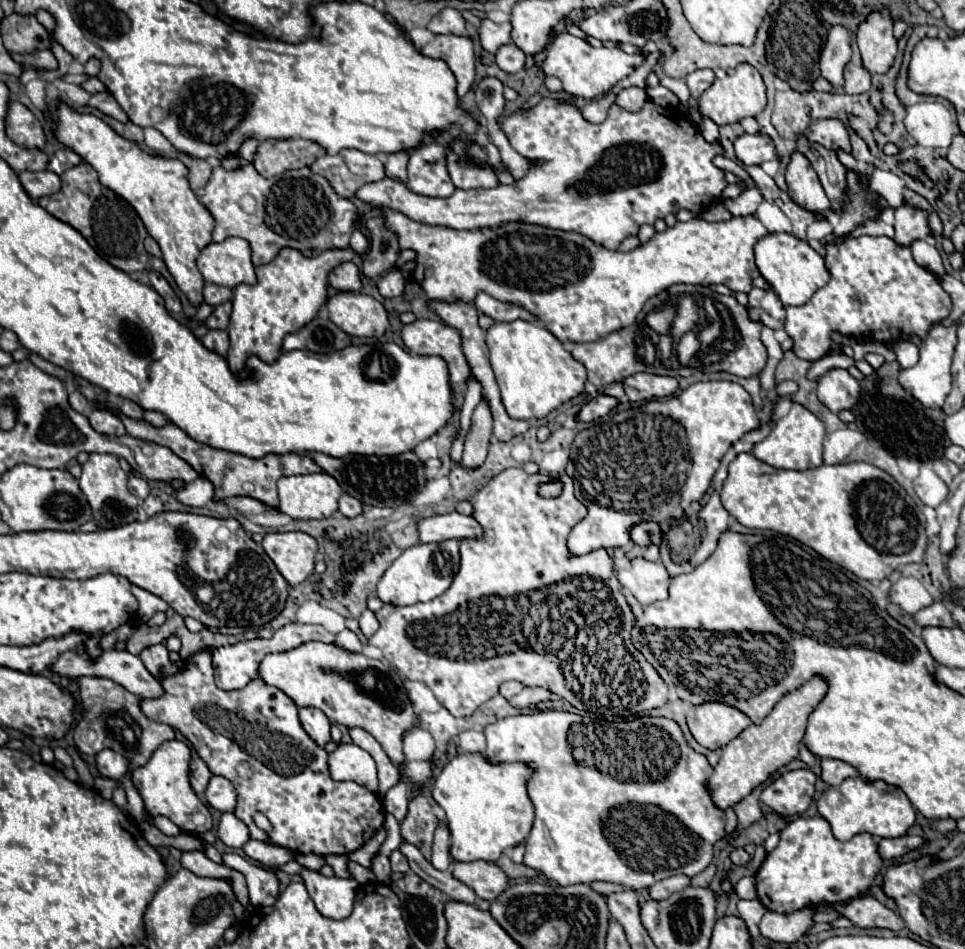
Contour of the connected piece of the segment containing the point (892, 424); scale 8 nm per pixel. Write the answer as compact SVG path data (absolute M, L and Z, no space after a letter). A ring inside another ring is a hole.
M884 363L880 369L876 369L870 377L864 377L860 387L862 395L858 405L852 409L856 415L856 425L866 435L874 437L888 453L896 457L910 457L916 461L934 461L940 459L944 453L944 413L936 409L936 423L930 421L922 411L922 405L908 395L896 375L900 373L900 363ZM936 439L936 443L934 443ZM932 441L932 443L930 443Z

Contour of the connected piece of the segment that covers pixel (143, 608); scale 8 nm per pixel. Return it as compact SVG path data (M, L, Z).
M132 585L132 593L134 593L134 597L136 597L138 603L140 603L138 615L140 615L142 623L146 623L154 613L168 609L168 603L166 603L164 599L160 599L160 597L156 597L156 595L152 595L152 593L148 593L148 591L136 587L136 585Z

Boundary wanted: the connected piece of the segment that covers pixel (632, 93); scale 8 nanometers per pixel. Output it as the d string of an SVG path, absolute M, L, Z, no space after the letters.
M640 87L622 89L622 91L616 95L616 105L622 107L622 109L626 109L626 111L640 111L646 101L648 101L646 89L640 89Z

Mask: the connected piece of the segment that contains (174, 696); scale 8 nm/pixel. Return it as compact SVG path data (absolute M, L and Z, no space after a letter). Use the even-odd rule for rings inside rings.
M200 651L188 659L186 669L178 675L160 681L164 695L158 699L142 699L142 711L156 721L168 723L178 729L206 761L212 775L222 775L232 781L238 791L238 805L234 815L244 821L250 829L250 839L264 841L276 847L290 849L294 853L316 853L316 855L348 855L366 843L384 823L384 807L380 799L358 783L334 781L328 771L328 753L316 745L304 731L298 719L298 707L276 687L256 679L240 691L222 691L214 685L212 651ZM260 811L272 823L272 831L266 833L254 825L252 815Z

